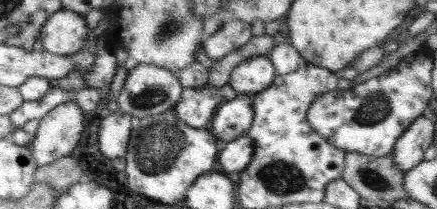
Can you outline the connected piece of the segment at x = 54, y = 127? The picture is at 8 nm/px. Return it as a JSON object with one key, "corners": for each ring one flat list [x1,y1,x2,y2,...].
{"corners":[[73,102,55,106,39,119,37,132,25,145,33,154,37,167,70,156,81,140,84,119,83,112]]}

